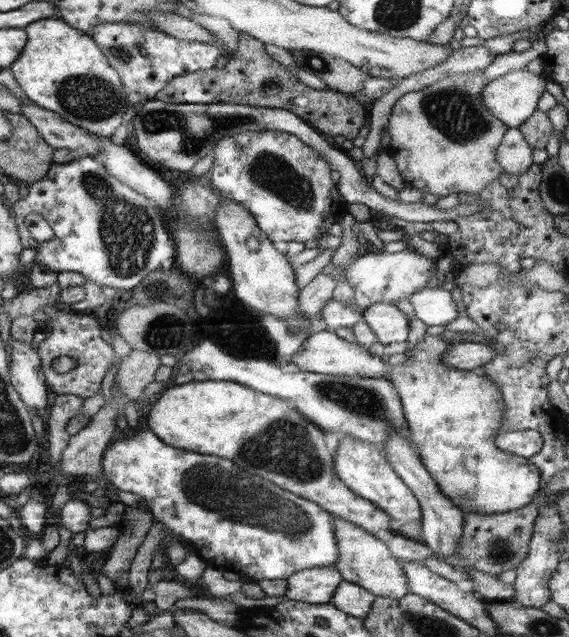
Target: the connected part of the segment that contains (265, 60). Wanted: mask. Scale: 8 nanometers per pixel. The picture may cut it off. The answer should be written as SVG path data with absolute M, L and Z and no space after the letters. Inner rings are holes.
M247 32L238 34L238 51L224 68L212 68L201 72L190 72L171 79L167 86L155 95L155 99L169 104L215 104L237 103L252 107L264 106L288 110L323 134L345 136L352 140L357 137L361 126L365 126L367 112L357 100L341 92L315 90L295 77L279 61L266 51L263 41Z

